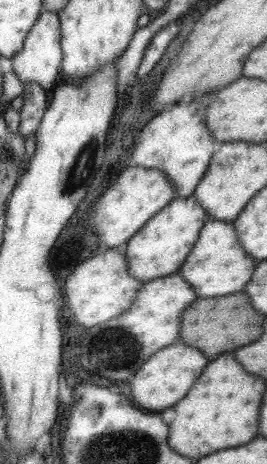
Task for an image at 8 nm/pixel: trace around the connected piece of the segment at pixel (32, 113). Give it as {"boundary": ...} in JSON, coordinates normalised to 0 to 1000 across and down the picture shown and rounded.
{"boundary":[[[94,183],[86,203],[86,233],[71,289],[97,300],[112,289],[139,289],[161,250],[180,237],[187,198],[169,196],[150,183]]]}

